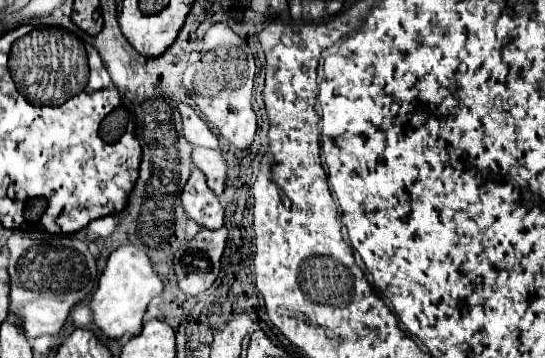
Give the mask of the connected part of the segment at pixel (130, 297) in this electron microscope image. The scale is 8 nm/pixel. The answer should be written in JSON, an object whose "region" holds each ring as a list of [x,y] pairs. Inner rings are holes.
{"region":[[[121,246],[111,252],[107,266],[99,278],[97,290],[91,296],[89,308],[93,312],[93,322],[109,340],[121,340],[125,334],[139,336],[145,308],[161,292],[163,282],[153,270],[149,256],[145,252],[139,252],[135,246]]]}

